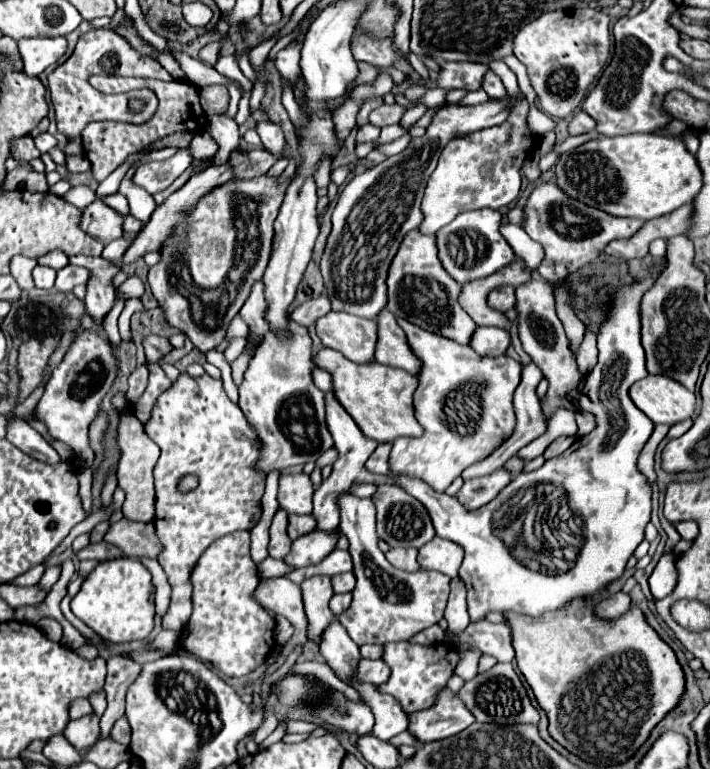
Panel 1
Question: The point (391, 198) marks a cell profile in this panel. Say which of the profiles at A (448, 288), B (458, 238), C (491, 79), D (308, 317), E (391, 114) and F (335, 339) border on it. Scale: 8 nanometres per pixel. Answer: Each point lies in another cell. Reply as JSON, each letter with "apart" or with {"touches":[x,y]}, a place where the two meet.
{"A":{"touches":[390,263]},"B":"apart","C":{"touches":[498,98]},"D":{"touches":[329,299]},"E":"apart","F":{"touches":[353,314]}}

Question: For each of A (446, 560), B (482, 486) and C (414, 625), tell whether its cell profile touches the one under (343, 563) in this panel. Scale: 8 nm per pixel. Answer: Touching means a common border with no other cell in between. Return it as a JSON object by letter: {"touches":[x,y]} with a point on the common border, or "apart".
{"A":"apart","B":"apart","C":{"touches":[351,560]}}

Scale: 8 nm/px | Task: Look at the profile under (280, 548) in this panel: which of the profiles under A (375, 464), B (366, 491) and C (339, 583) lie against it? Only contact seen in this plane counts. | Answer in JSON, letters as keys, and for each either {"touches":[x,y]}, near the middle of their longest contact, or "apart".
{"A":"apart","B":"apart","C":"apart"}

